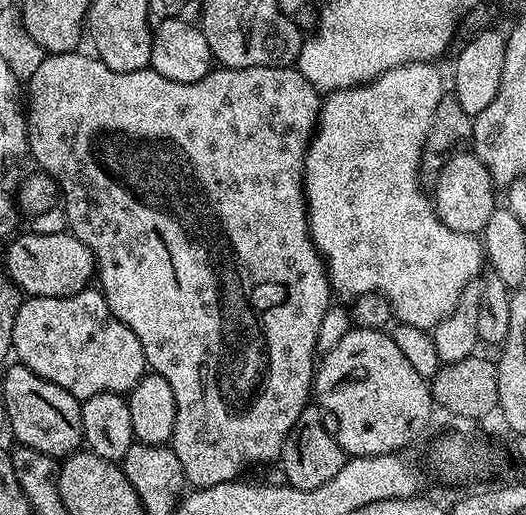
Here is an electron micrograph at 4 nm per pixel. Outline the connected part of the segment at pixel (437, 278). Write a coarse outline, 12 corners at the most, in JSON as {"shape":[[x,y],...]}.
{"shape":[[434,62],[322,100],[311,239],[343,301],[430,332],[484,270],[419,161]]}

